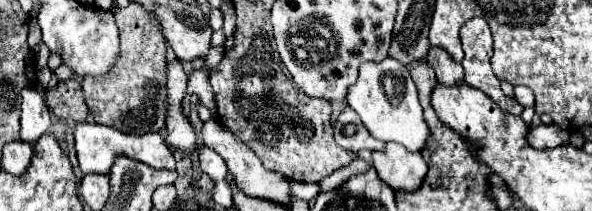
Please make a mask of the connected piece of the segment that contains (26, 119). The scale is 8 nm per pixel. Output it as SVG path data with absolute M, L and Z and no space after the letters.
M25 88L21 92L21 96L23 96L23 104L21 104L21 140L33 144L51 126L49 108L45 104L43 94L35 88Z

